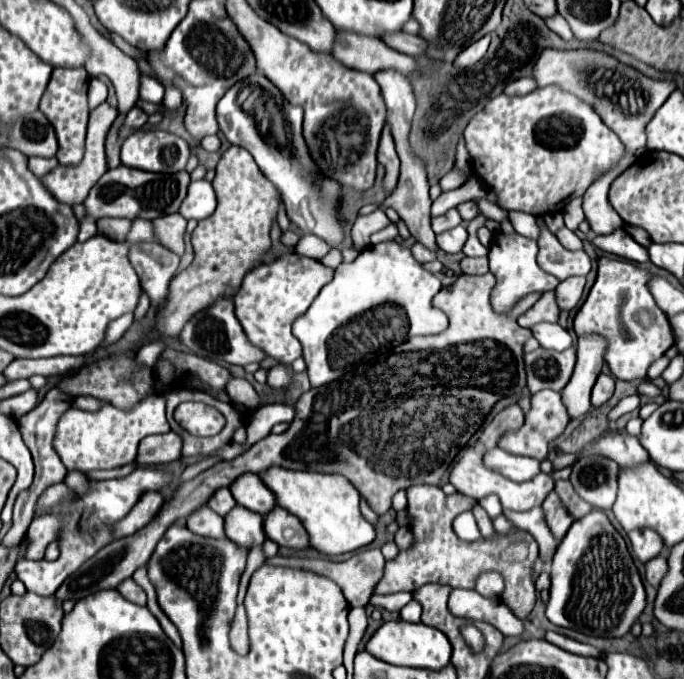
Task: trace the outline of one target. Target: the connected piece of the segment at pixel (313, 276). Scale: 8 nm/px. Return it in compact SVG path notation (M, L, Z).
M283 255L249 271L243 279L239 293L233 297L235 315L249 343L259 347L279 365L291 369L291 363L303 355L299 339L291 333L291 325L311 307L313 299L319 295L321 287L331 281L331 277L333 269L301 255Z

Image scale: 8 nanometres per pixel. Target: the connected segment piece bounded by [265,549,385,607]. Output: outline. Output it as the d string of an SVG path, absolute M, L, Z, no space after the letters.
M379 549L355 553L351 559L343 561L343 563L331 563L331 561L323 561L323 559L299 559L299 557L291 557L291 559L273 557L273 559L267 559L265 563L267 565L305 569L305 571L311 571L311 573L317 573L321 577L327 577L327 579L335 581L341 587L341 591L343 591L343 595L345 595L345 599L349 601L351 607L365 607L369 603L371 595L375 593L375 585L381 581L383 569L385 569L385 559L383 559L383 555L381 555Z

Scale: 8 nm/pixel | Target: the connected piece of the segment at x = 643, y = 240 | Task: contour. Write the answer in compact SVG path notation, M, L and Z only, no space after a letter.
M625 225L625 229L627 229L627 233L631 233L631 237L633 237L639 245L643 245L643 247L649 247L649 245L651 245L651 239L649 239L649 235L647 235L643 229L631 227L631 225Z

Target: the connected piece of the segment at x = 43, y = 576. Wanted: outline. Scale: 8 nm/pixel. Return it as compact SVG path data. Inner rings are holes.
M137 467L131 475L123 479L109 479L109 481L89 481L89 491L85 495L77 495L73 489L69 489L65 483L51 485L47 491L41 493L35 509L43 511L47 515L55 515L61 519L59 527L59 559L55 561L25 561L19 559L15 565L15 573L19 571L19 579L25 583L27 591L49 597L53 595L59 585L79 569L87 559L91 559L103 545L109 545L115 541L115 523L119 523L131 507L141 499L147 491L159 491L165 485L169 485L173 479L171 473L155 469L155 467Z

